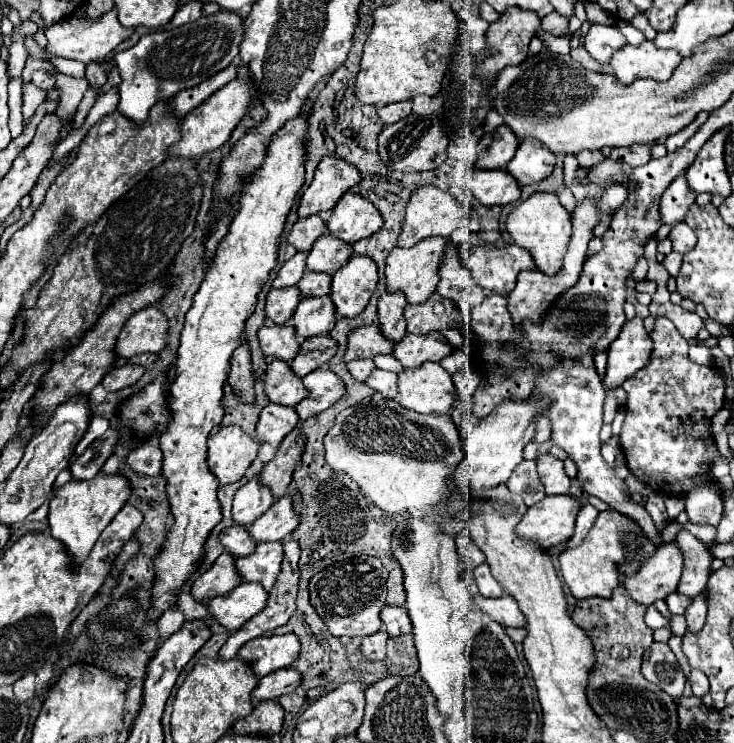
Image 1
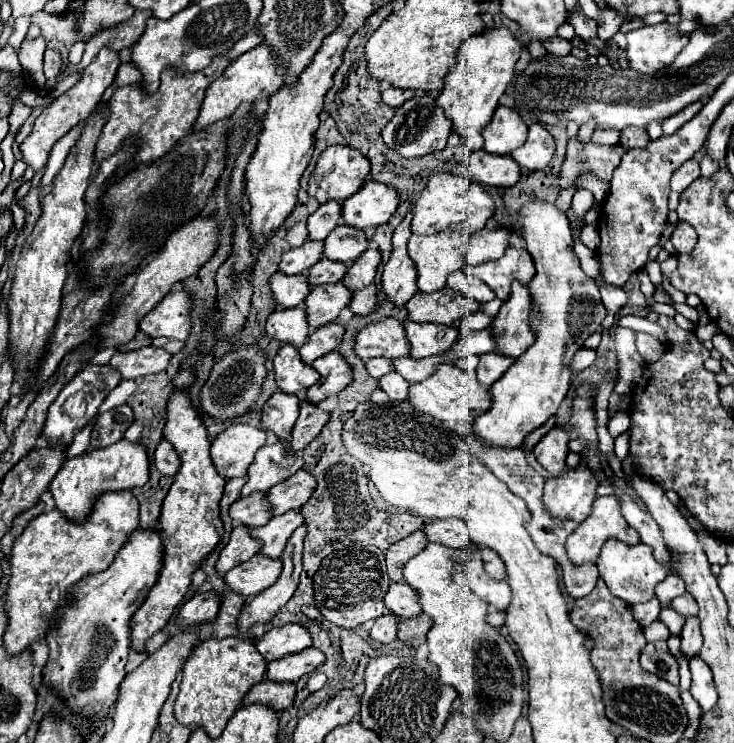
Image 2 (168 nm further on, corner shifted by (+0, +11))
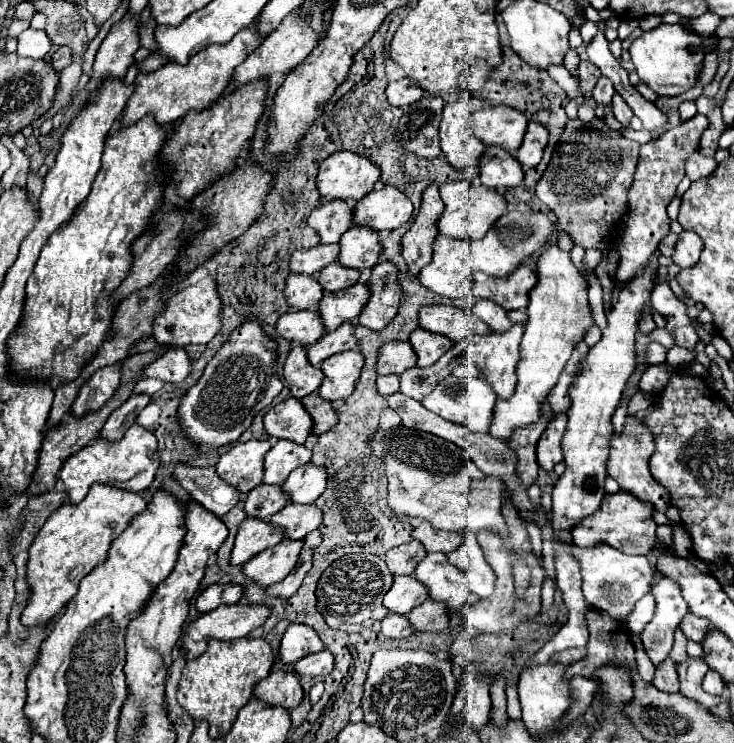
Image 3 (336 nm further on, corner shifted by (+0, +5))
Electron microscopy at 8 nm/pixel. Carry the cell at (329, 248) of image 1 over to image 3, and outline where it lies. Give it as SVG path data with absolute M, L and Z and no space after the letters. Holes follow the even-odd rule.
M352 226L340 238L338 262L356 270L374 268L380 262L380 252L382 246L376 230L370 230L368 226Z

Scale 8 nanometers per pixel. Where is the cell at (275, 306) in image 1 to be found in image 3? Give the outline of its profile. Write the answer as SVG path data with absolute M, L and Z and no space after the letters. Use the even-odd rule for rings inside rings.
M290 274L286 280L286 298L292 310L314 310L322 300L324 290L314 276Z

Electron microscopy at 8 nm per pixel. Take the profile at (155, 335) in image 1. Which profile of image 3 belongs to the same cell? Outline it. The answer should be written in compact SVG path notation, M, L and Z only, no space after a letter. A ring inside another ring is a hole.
M204 278L202 282L178 290L166 310L154 322L154 338L156 342L170 346L186 346L186 344L208 344L222 328L222 300L218 298L214 278Z

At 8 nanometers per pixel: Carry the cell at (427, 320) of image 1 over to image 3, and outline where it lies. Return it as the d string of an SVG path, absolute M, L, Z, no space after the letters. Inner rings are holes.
M424 306L420 310L420 326L428 332L438 332L452 342L468 340L474 334L492 334L492 330L470 310L456 306Z

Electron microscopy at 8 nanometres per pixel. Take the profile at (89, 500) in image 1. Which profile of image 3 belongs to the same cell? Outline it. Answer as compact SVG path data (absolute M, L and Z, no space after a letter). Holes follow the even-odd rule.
M134 422L126 430L122 440L118 440L118 442L96 438L92 444L84 446L70 460L66 460L64 468L60 470L60 478L66 486L66 494L70 496L70 502L78 504L80 500L84 500L84 496L88 494L88 490L94 482L102 482L102 484L110 484L110 486L122 486L124 490L130 490L130 492L146 490L152 484L154 474L160 466L156 448L158 448L156 436L150 430L142 428L138 422Z

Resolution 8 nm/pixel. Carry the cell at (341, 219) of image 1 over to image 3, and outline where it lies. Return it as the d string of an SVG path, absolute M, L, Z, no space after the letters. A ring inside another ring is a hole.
M382 186L380 190L372 190L368 196L364 196L360 202L356 202L356 208L354 208L354 224L360 224L360 226L368 226L368 228L374 228L374 230L396 230L400 228L402 224L406 224L412 216L412 202L394 186Z

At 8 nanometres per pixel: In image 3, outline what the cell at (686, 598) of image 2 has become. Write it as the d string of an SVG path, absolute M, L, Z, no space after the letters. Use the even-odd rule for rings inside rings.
M690 612L684 616L680 628L682 628L682 632L684 632L684 636L686 636L688 640L694 640L694 642L698 642L698 644L702 644L704 638L706 638L706 634L710 632L708 620L698 618L698 616L690 614Z

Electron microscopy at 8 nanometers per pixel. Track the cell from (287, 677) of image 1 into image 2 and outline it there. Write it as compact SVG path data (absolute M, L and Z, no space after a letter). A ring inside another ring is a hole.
M310 646L298 654L290 654L270 662L266 670L266 678L272 682L298 682L300 676L312 674L322 662L324 662L324 654Z

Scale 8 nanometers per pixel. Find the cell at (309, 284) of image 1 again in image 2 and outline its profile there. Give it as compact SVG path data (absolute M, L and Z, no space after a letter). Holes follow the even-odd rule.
M328 258L318 260L314 268L308 272L308 282L310 286L320 286L320 284L330 284L330 282L340 282L342 276L346 274L348 266L344 262L334 262Z

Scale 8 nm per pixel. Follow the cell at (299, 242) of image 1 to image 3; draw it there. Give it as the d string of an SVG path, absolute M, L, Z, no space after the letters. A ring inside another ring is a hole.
M328 200L310 214L308 226L320 234L322 244L338 242L340 236L354 226L352 208L344 200Z

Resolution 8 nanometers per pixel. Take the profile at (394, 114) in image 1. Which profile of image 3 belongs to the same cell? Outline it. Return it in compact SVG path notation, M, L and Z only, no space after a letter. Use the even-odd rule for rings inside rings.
M410 78L390 82L386 88L388 102L392 106L398 106L398 108L404 108L404 106L410 106L412 102L418 102L422 98L422 94L424 94L422 88L414 82L410 82Z

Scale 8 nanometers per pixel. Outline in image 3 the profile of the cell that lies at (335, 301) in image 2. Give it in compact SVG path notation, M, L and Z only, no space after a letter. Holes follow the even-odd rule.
M362 282L340 292L324 294L324 298L320 300L320 316L324 320L326 332L332 332L340 324L350 322L352 318L358 318L368 298L370 298L370 288L368 284L362 284Z

